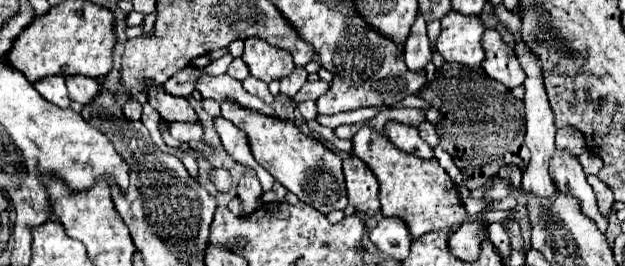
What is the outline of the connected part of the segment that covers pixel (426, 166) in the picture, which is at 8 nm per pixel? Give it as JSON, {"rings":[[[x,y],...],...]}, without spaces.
{"rings":[[[362,127],[352,137],[352,155],[362,159],[376,175],[380,183],[382,215],[404,219],[414,239],[442,227],[480,221],[478,215],[466,213],[462,199],[458,195],[458,187],[454,185],[450,175],[438,165],[436,157],[432,157],[430,161],[422,161],[412,153],[404,153],[402,149],[394,147],[384,133],[372,127]]]}

